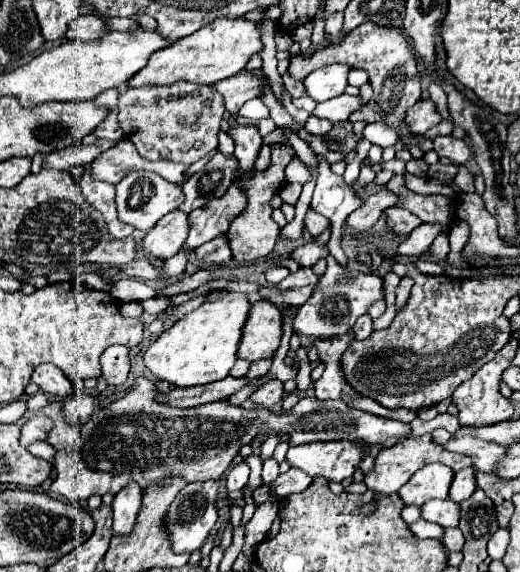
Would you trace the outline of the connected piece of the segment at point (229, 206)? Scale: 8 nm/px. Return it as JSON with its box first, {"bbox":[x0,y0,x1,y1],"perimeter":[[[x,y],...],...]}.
{"bbox":[185,184,245,250],"perimeter":[[[231,184],[225,196],[211,200],[205,208],[197,208],[189,214],[189,236],[185,248],[195,250],[197,246],[213,240],[227,232],[229,222],[245,208],[245,196],[235,184]]]}

